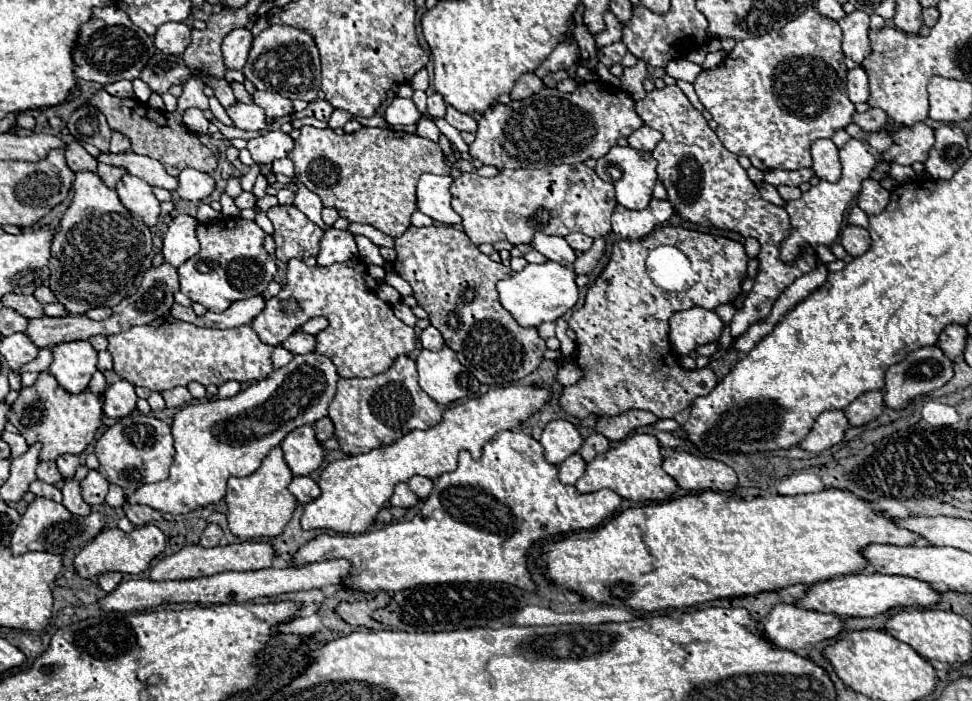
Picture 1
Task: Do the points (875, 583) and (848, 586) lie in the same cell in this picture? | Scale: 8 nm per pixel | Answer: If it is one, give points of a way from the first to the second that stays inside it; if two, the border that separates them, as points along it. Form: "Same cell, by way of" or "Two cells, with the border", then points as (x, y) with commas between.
Same cell, by way of (861, 585)

